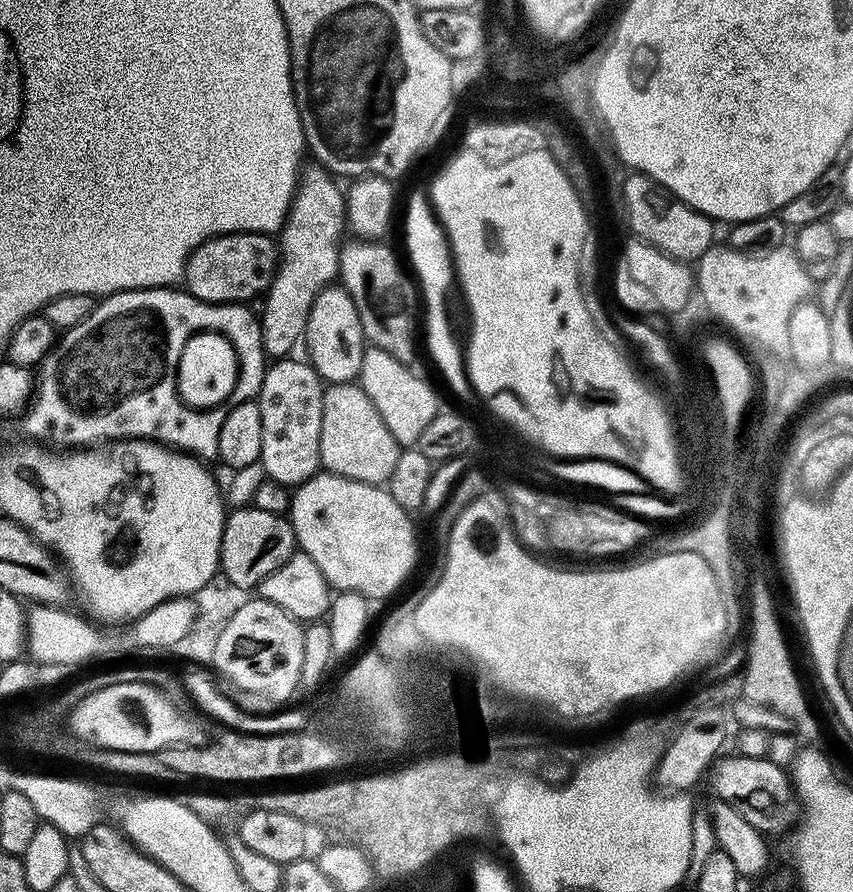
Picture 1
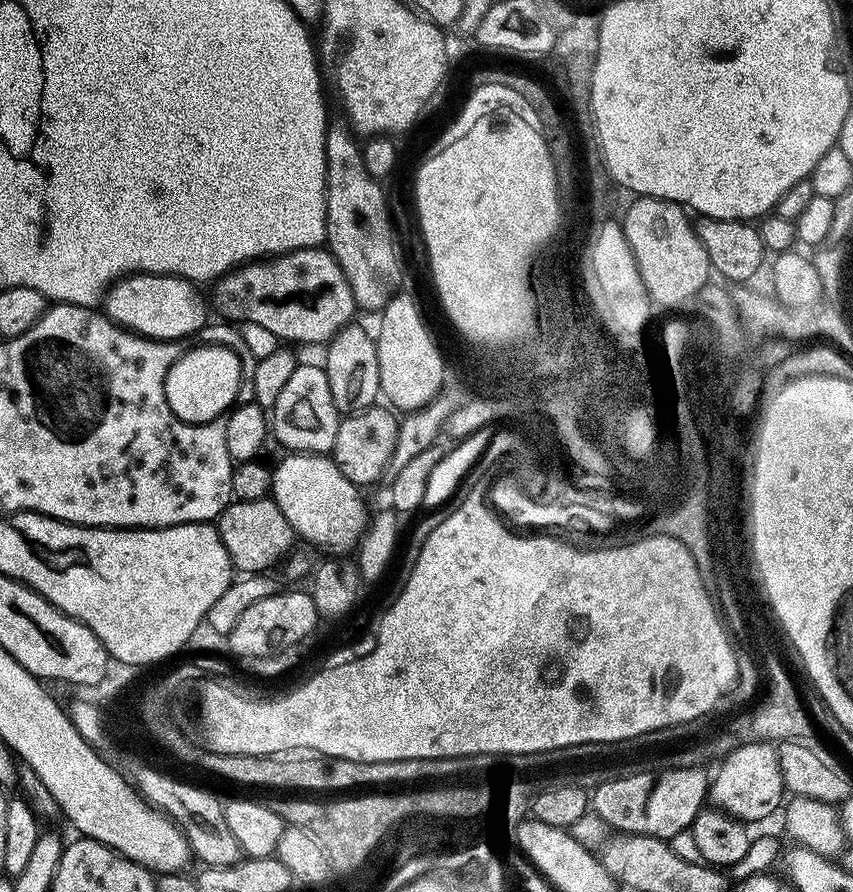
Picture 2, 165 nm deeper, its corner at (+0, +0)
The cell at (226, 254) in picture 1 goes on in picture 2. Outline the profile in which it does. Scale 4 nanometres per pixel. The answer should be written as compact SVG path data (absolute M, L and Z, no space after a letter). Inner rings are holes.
M323 247L299 248L297 252L242 264L219 277L214 287L212 300L222 315L229 316L224 318L257 324L274 334L277 341L293 345L327 345L358 312L356 299L338 262Z

